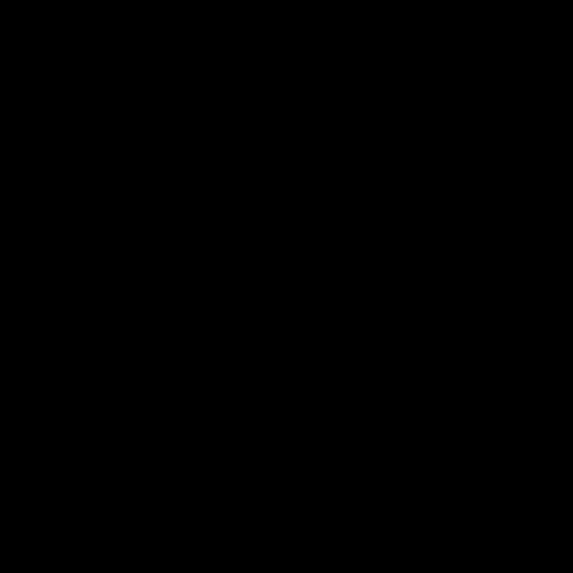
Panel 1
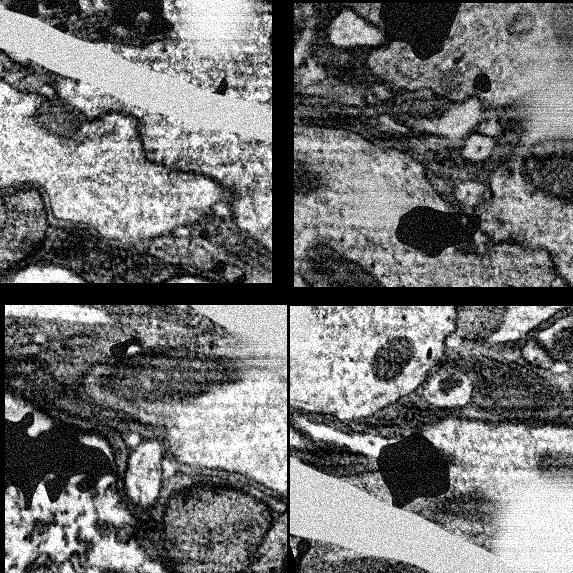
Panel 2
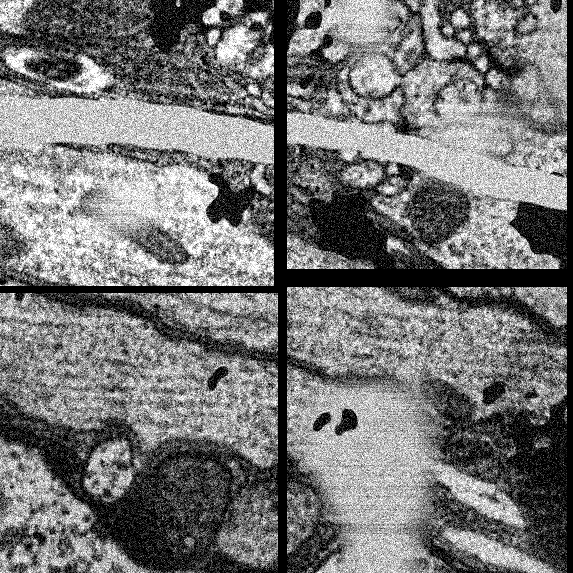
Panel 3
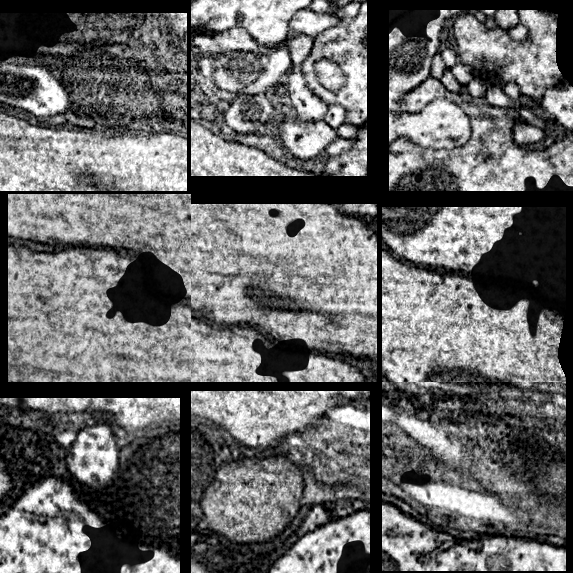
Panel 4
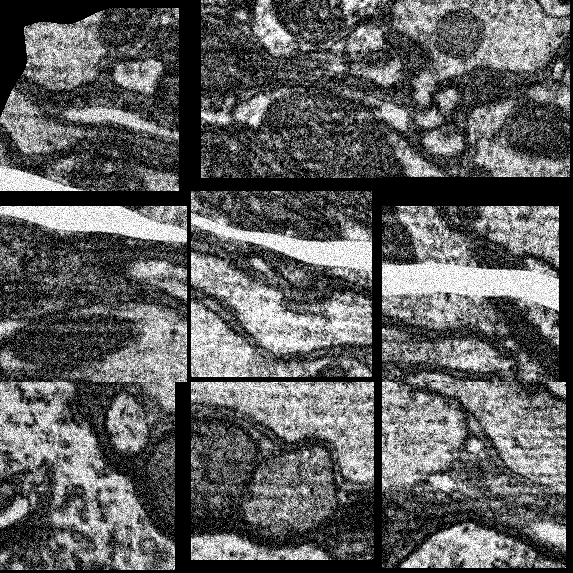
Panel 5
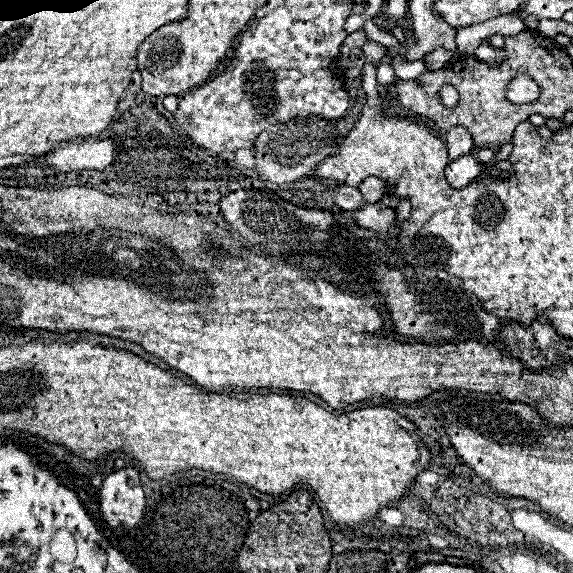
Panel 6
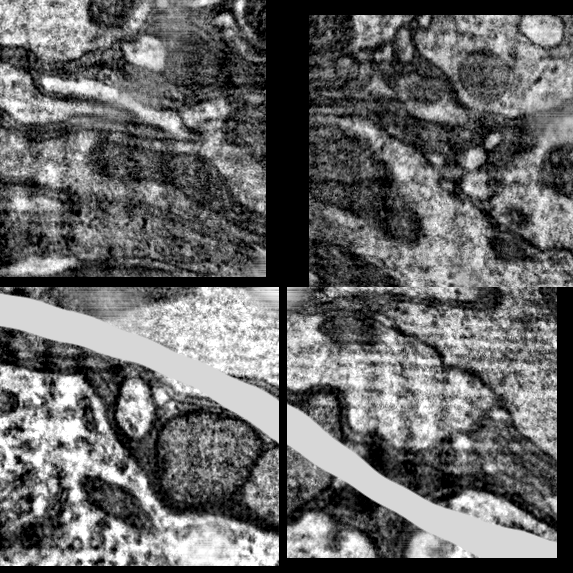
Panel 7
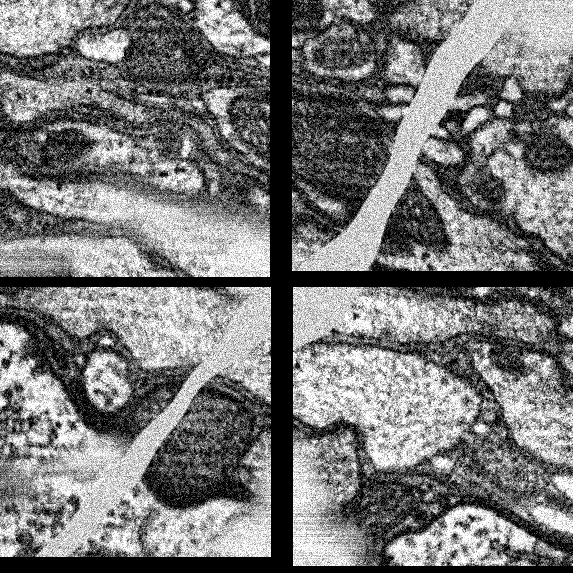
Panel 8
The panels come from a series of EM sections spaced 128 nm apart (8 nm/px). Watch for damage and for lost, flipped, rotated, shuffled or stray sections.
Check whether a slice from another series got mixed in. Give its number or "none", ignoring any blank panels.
none

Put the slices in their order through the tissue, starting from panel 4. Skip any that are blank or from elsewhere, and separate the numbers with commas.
4, 3, 6, 8, 5, 7, 2

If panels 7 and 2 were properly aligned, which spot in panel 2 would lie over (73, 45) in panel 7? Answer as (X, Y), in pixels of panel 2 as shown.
(363, 404)

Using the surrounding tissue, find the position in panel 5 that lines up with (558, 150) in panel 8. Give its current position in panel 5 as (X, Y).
(539, 129)

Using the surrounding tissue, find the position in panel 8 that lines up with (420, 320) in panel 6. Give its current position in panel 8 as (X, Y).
(465, 260)

